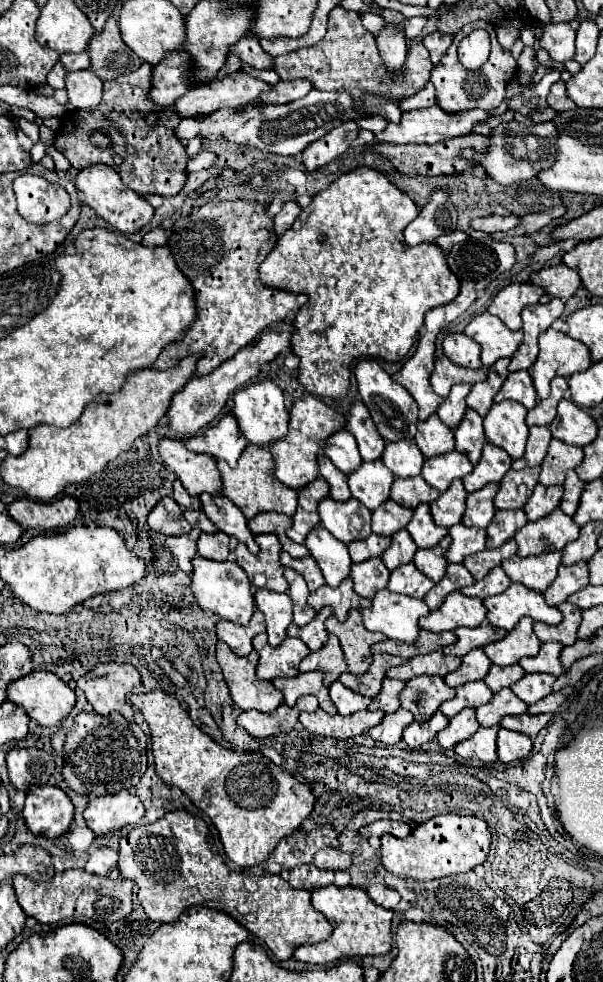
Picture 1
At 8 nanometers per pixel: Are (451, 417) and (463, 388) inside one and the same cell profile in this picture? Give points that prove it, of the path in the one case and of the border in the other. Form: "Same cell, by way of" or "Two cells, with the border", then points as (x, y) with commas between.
Same cell, by way of (453, 418), (456, 413)

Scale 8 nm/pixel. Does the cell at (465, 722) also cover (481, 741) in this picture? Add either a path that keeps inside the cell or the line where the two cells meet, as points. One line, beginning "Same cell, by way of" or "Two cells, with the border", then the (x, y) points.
Two cells, with the border (453, 750), (455, 745), (473, 737), (481, 727)

